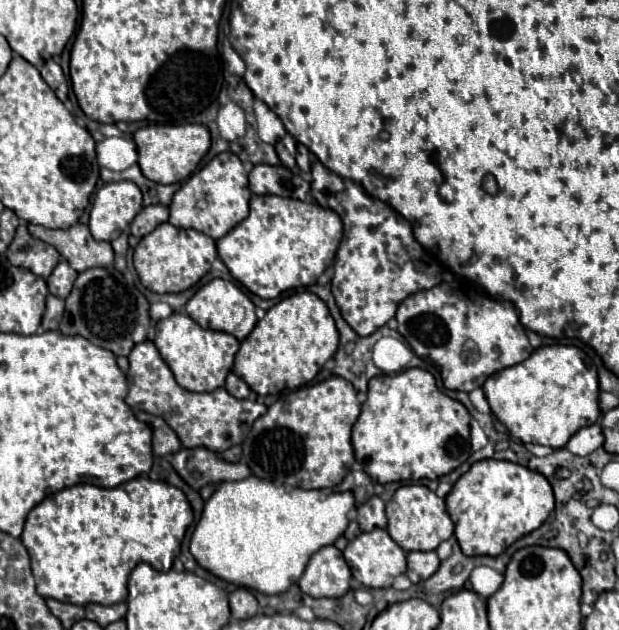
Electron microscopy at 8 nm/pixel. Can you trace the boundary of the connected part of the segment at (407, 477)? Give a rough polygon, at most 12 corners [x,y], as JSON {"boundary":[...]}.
{"boundary":[[378,375],[352,447],[378,483],[438,479],[472,453],[434,375]]}

